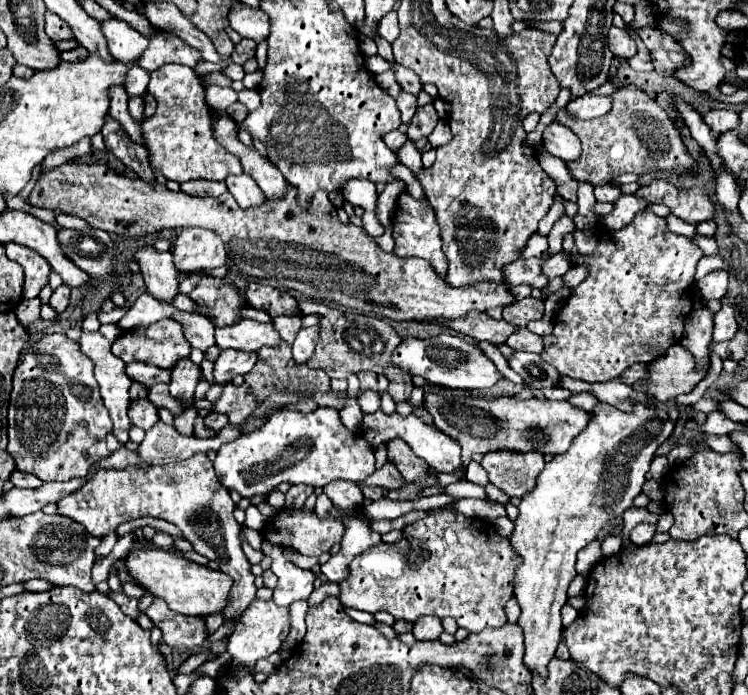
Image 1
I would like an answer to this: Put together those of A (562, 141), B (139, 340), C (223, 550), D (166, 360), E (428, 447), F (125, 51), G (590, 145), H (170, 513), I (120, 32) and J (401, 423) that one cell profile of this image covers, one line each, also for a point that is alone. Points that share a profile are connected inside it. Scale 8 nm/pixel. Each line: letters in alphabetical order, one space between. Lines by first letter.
A
B D
C H
E J
F I
G

